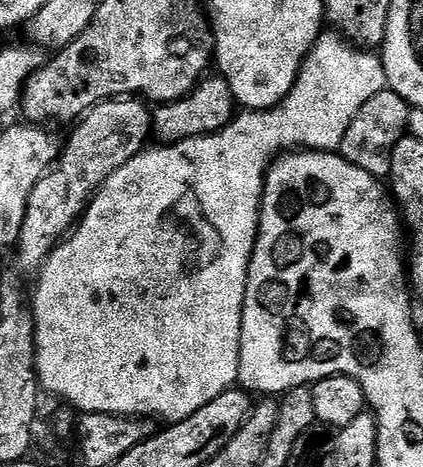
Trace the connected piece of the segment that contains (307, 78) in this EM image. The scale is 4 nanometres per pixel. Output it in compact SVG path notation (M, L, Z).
M326 31L319 37L313 51L303 61L298 81L292 87L292 91L275 109L255 109L253 111L239 112L234 120L227 123L220 131L205 133L202 137L189 137L183 141L175 141L173 144L166 143L158 147L162 149L147 147L142 152L137 153L128 163L124 163L124 167L120 167L120 171L116 171L116 175L112 175L101 185L98 192L95 193L94 198L91 199L85 213L83 213L81 221L74 226L69 236L58 242L55 249L51 251L49 259L37 274L37 277L39 276L38 294L35 297L33 294L32 297L32 316L34 319L34 368L38 370L39 386L45 392L47 389L48 392L55 393L58 397L63 397L67 401L63 401L67 406L73 407L82 413L116 413L119 417L148 417L157 419L159 422L161 422L160 420L166 421L162 423L173 423L188 419L192 415L196 415L196 411L200 411L200 407L208 407L208 403L216 400L225 389L235 388L238 380L238 356L240 355L240 331L242 330L242 294L246 280L250 274L250 260L254 254L254 244L258 238L258 216L262 213L262 193L266 189L266 170L274 164L279 155L287 151L337 150L344 139L344 131L348 131L348 123L352 123L352 119L356 119L356 111L360 111L360 107L364 107L364 103L368 103L368 99L372 99L372 95L376 95L384 88L387 88L386 72L382 66L382 58L377 52L359 49L357 45L351 45L345 37L339 35L337 32Z

